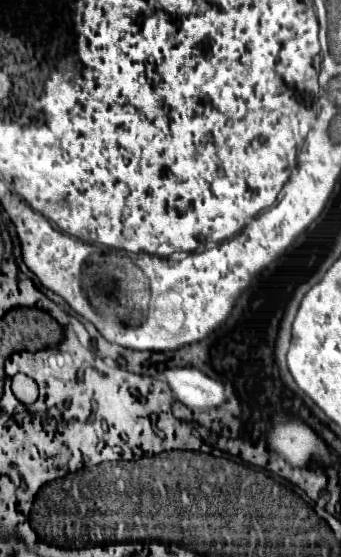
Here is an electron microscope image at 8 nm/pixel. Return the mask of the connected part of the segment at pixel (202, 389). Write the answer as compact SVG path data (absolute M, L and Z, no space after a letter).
M168 368L162 378L176 400L188 408L216 408L226 400L224 384L208 378L196 368Z

